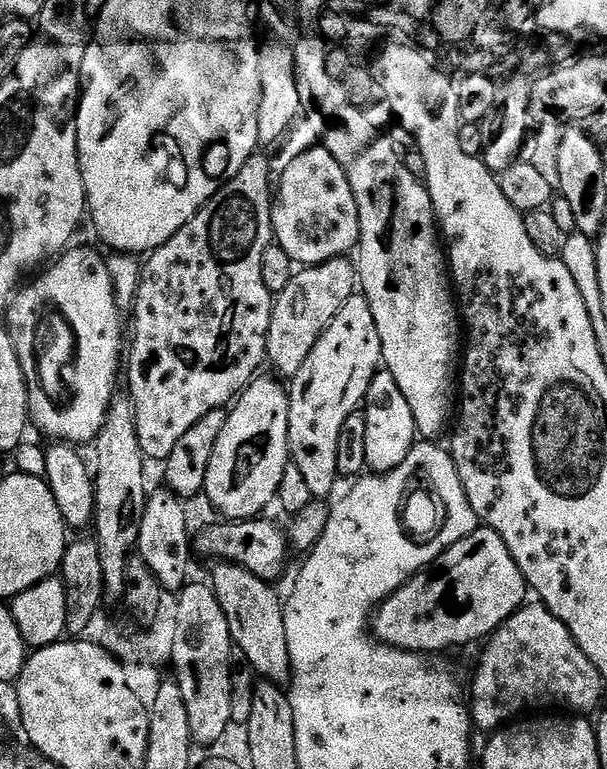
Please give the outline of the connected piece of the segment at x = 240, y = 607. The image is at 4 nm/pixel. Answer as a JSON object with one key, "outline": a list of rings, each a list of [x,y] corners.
{"outline":[[[216,562],[211,565],[210,587],[226,614],[226,626],[230,626],[233,645],[239,655],[247,660],[253,673],[271,683],[284,684],[291,677],[288,643],[286,642],[283,607],[267,581],[250,574],[237,564]]]}

